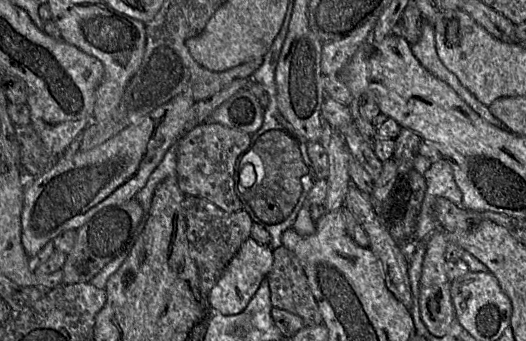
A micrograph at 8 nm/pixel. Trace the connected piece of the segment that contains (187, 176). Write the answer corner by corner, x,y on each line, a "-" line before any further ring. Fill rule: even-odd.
203,122
189,130
179,141
176,150
176,173
179,188
186,194
204,198
226,212
243,210
241,200
237,194
237,187
242,181
236,173
236,165
241,163
242,156
250,147
251,135
228,128
214,122

